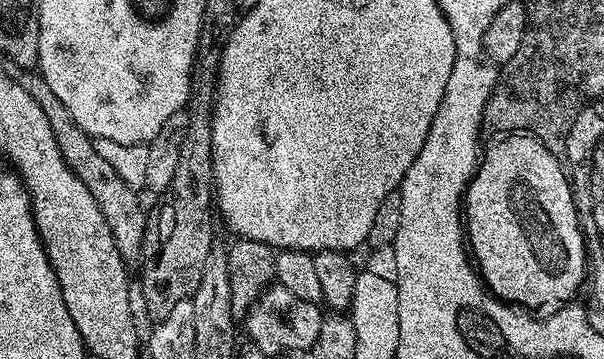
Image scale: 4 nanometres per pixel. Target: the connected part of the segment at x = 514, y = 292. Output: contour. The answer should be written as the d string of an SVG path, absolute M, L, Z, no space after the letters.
M522 138L516 144L513 140L506 140L504 146L498 146L492 152L482 152L482 159L472 174L472 183L468 185L462 212L469 221L480 220L480 224L467 225L466 244L488 291L500 300L537 310L547 304L571 301L568 299L579 290L580 283L583 280L585 283L584 229L580 226L576 207L568 200L564 180L564 176L560 176L560 168L556 168L556 160L544 152L544 145L538 141Z

